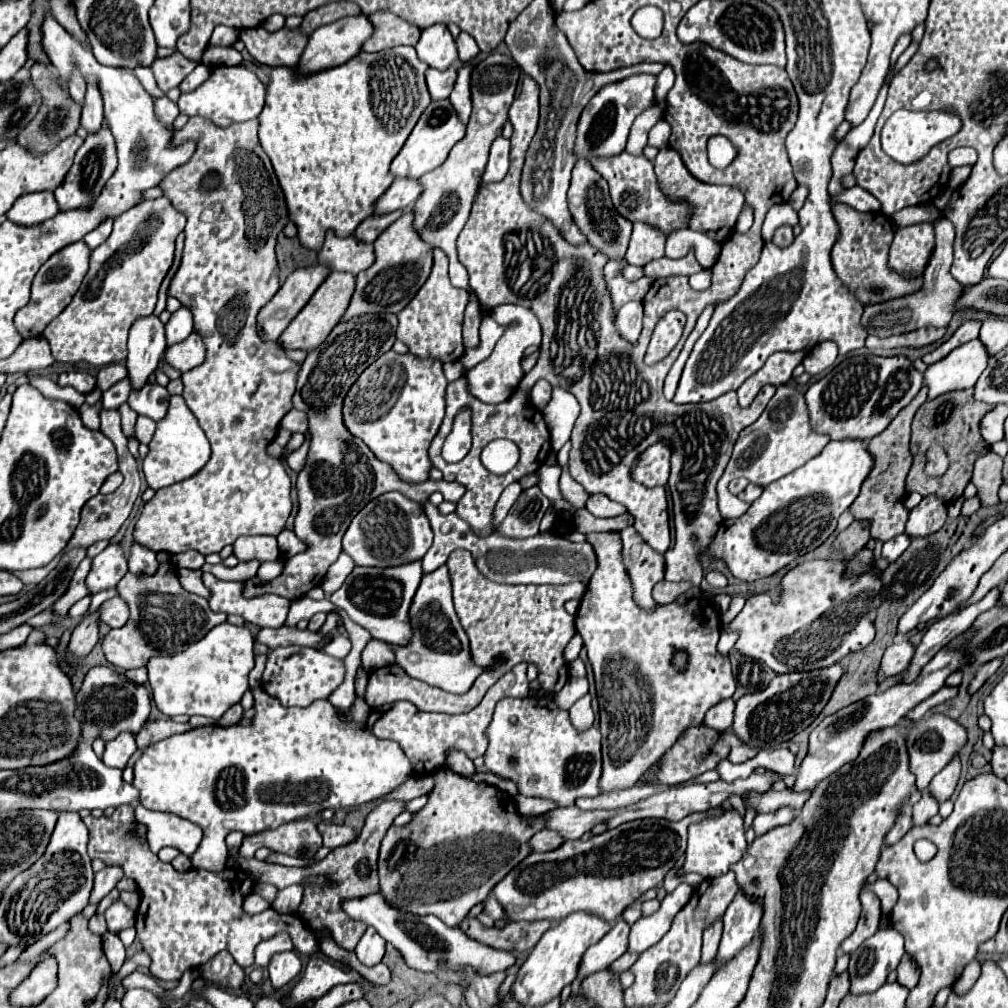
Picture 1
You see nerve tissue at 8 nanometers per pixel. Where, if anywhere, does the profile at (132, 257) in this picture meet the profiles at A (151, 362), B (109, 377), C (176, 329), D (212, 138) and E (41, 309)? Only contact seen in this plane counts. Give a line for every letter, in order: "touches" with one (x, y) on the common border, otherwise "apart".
A: touches (128, 333)
B: touches (112, 363)
C: apart
D: touches (177, 211)
E: touches (73, 295)

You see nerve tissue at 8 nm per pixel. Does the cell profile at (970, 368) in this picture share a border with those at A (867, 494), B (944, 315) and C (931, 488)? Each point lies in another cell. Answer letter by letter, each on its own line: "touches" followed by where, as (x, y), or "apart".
A: touches (927, 391)
B: apart
C: touches (949, 391)

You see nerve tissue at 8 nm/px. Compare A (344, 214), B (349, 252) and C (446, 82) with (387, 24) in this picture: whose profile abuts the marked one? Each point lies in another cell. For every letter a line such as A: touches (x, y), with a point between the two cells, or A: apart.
A: touches (387, 48)
B: apart
C: apart

